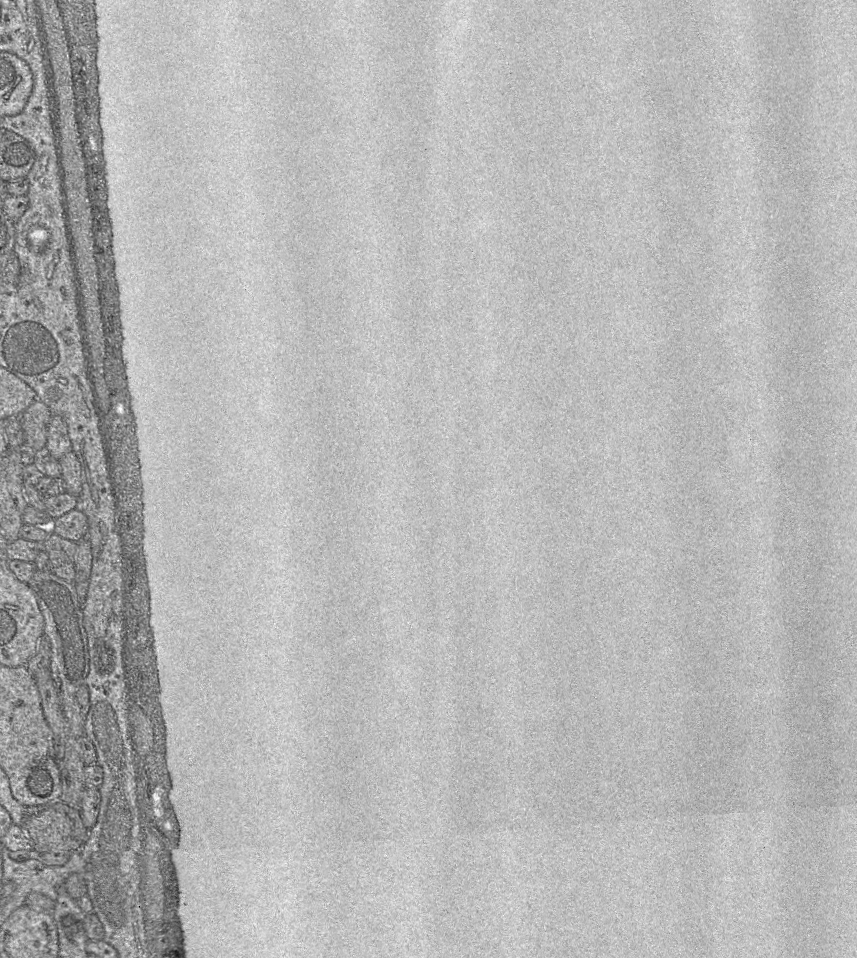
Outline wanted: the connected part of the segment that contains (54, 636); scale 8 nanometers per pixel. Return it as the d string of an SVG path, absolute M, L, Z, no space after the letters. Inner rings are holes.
M35 570L28 582L35 593L44 619L44 635L51 646L50 673L58 691L70 733L77 738L84 734L84 719L76 703L76 692L83 685L89 672L87 635L83 626L83 614L73 582L67 582L51 571Z

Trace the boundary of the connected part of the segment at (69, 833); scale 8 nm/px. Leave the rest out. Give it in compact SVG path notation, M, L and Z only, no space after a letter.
M62 801L44 806L38 813L25 816L21 823L34 854L79 849L88 836L79 808L72 808Z

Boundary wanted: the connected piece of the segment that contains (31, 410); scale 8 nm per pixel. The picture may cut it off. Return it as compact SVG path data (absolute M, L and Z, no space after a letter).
M35 400L19 416L24 433L24 450L27 453L43 452L52 412L40 400Z

